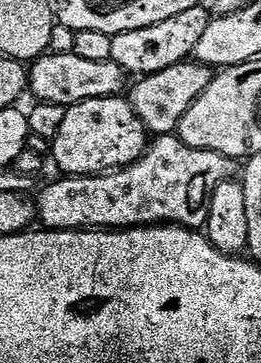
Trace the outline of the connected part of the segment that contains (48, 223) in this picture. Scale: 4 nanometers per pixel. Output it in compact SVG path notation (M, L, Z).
M160 134L148 145L143 157L132 166L112 170L105 174L81 174L59 176L43 191L38 191L37 222L45 230L129 230L137 226L170 224L183 226L186 230L202 231L207 225L209 200L217 184L232 177L237 162L217 152L194 150L183 143L175 134Z

